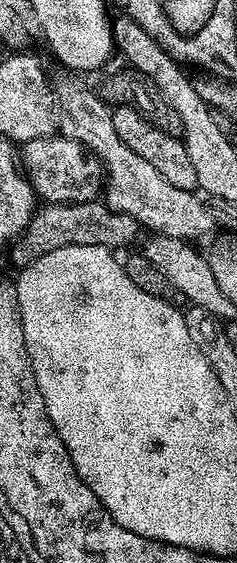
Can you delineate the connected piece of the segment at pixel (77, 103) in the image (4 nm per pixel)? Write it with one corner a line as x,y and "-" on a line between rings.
71,77
57,87
57,107
61,112
61,131
71,139
82,143
90,154
99,158
106,171
105,202
108,207
120,213
129,213
148,232
165,237
177,237
188,241
203,239
210,231
216,230
215,218
211,215
210,206
198,199
195,191
177,189
149,161
144,161
117,137
111,120
112,108
104,103
98,94
95,95
82,83
82,78

